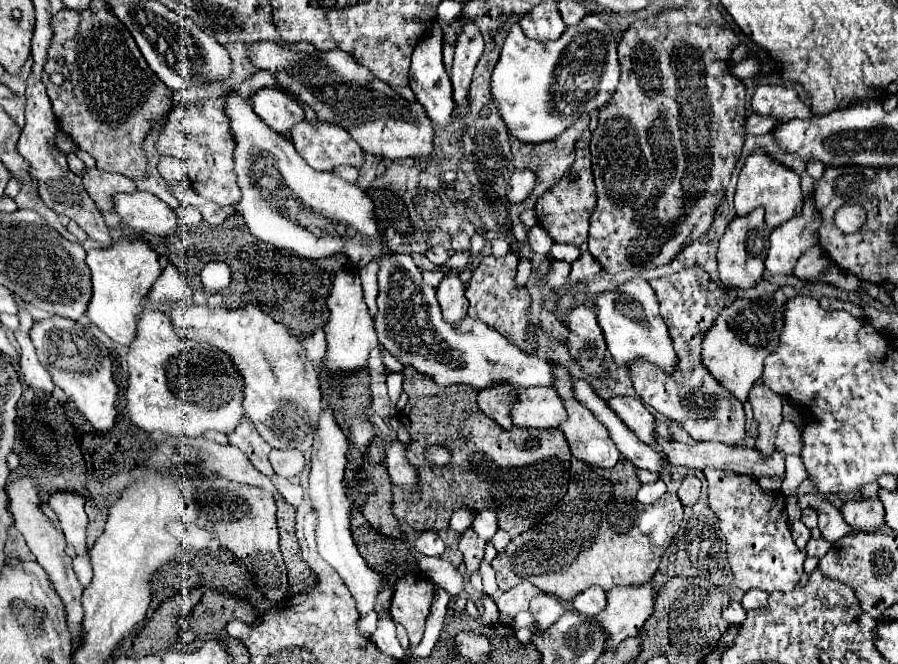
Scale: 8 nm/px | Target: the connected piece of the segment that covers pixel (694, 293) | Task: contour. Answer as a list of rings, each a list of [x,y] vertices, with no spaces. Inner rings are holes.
[[[701,268],[681,270],[667,278],[655,278],[649,284],[653,286],[655,296],[661,304],[661,314],[665,318],[665,324],[669,326],[679,364],[677,372],[671,376],[661,374],[661,370],[649,362],[635,362],[633,366],[629,366],[637,396],[663,416],[679,422],[691,434],[691,438],[719,440],[723,444],[735,446],[745,438],[743,404],[733,398],[733,394],[723,390],[723,386],[705,370],[701,362],[701,342],[705,330],[709,330],[709,326],[713,326],[713,322],[717,320],[717,312],[729,306],[737,298],[737,294],[727,292],[719,284],[711,282],[709,274],[705,274]],[[661,290],[667,290],[667,296],[663,300]]]

